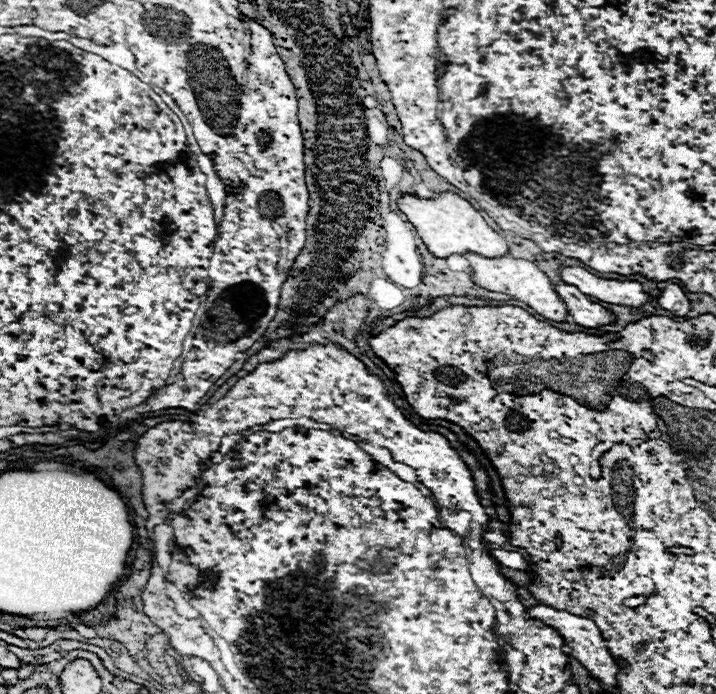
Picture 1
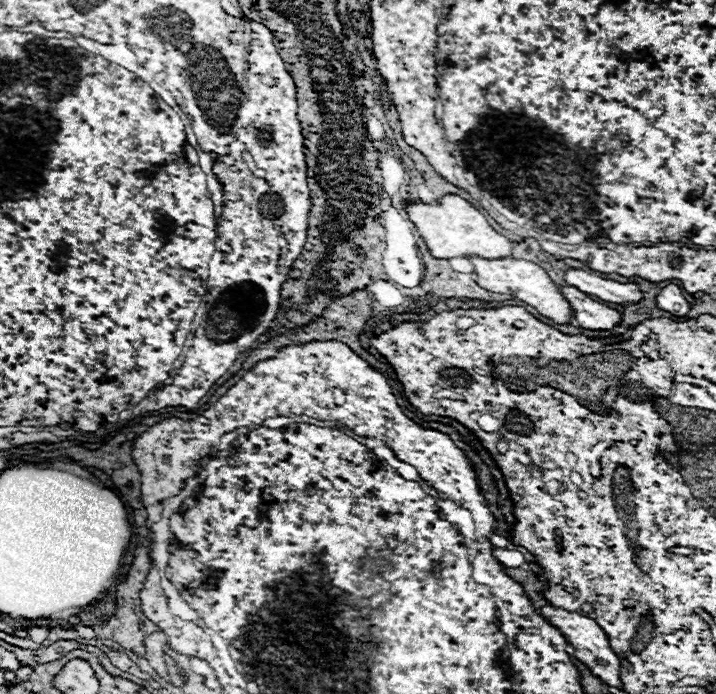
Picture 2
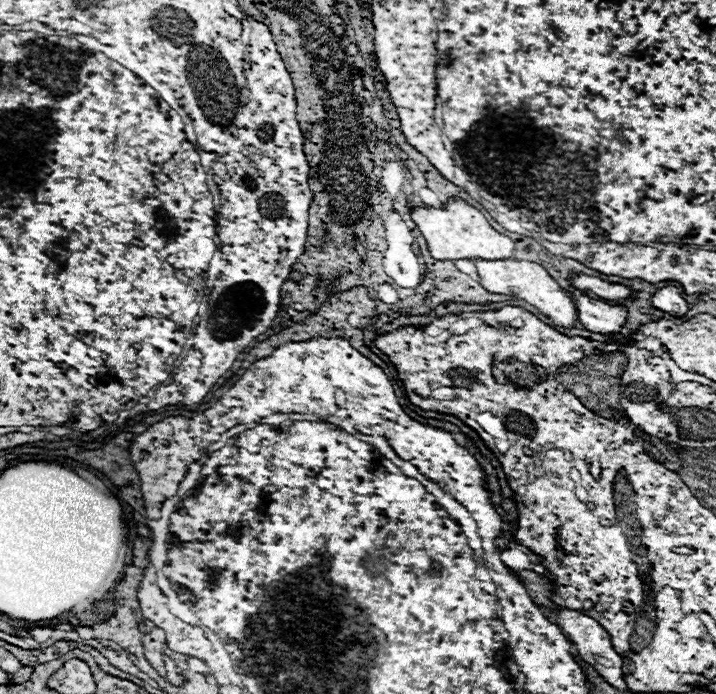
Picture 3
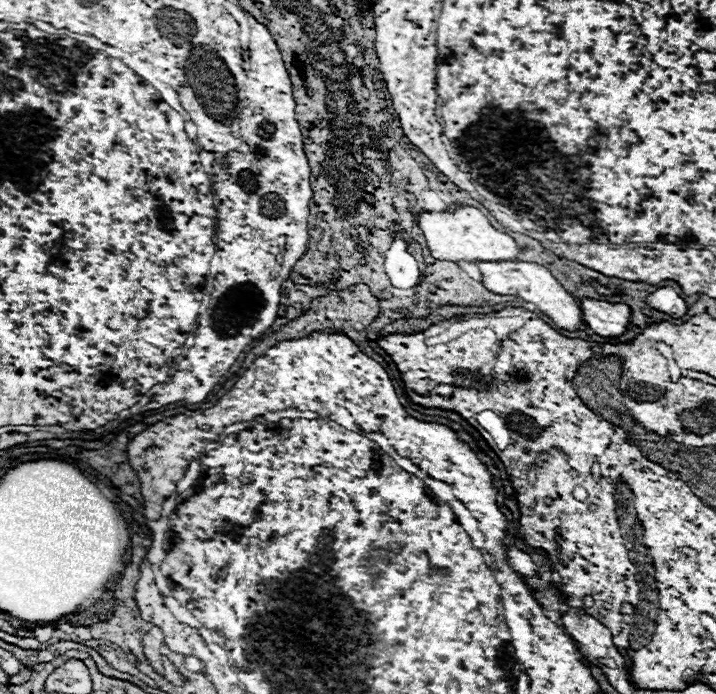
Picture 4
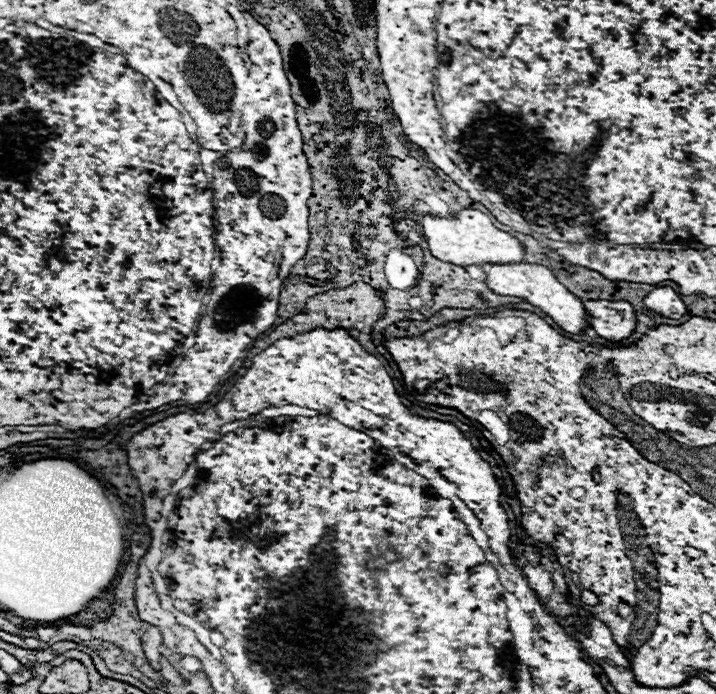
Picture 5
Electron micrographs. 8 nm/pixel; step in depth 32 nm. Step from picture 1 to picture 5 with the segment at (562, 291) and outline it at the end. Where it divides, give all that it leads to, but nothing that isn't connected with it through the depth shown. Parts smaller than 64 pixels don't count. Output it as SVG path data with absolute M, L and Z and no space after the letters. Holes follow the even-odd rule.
M584 300L584 310L590 320L592 330L606 340L620 342L636 326L634 308L624 300L620 300L620 302Z

